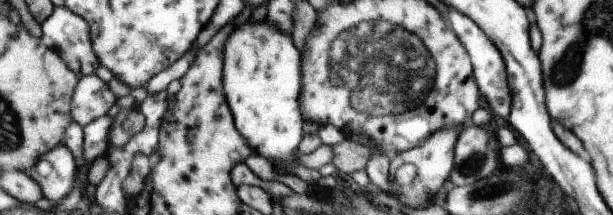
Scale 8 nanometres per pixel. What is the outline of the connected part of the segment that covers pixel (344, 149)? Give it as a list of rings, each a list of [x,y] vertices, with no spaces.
[[[345,138],[341,143],[332,146],[334,157],[332,163],[336,166],[337,171],[342,173],[356,173],[356,171],[366,170],[368,161],[372,159],[372,149],[358,141]]]

